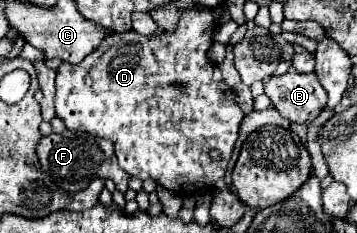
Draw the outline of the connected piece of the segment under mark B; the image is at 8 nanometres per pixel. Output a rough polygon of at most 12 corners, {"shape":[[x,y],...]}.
{"shape":[[293,67],[265,81],[271,105],[311,123],[327,105],[315,73]]}

